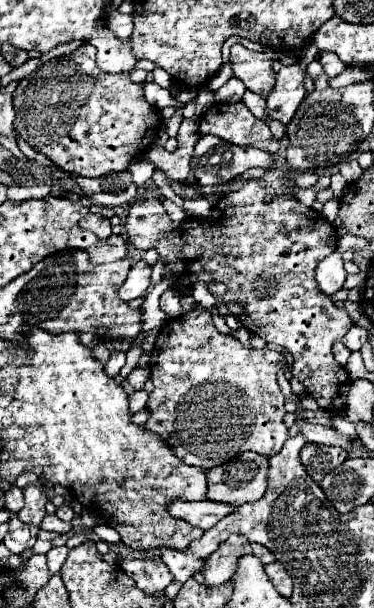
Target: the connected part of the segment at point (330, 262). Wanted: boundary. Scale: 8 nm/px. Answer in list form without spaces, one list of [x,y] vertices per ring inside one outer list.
[[[333,251],[331,255],[327,255],[315,269],[315,279],[321,291],[327,295],[337,293],[343,287],[345,277],[347,277],[347,271],[343,267],[343,257],[339,251]]]

